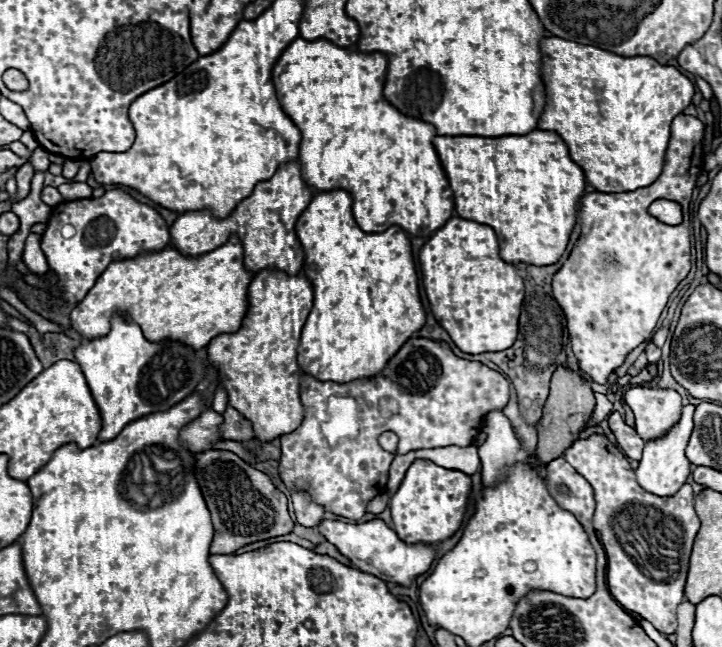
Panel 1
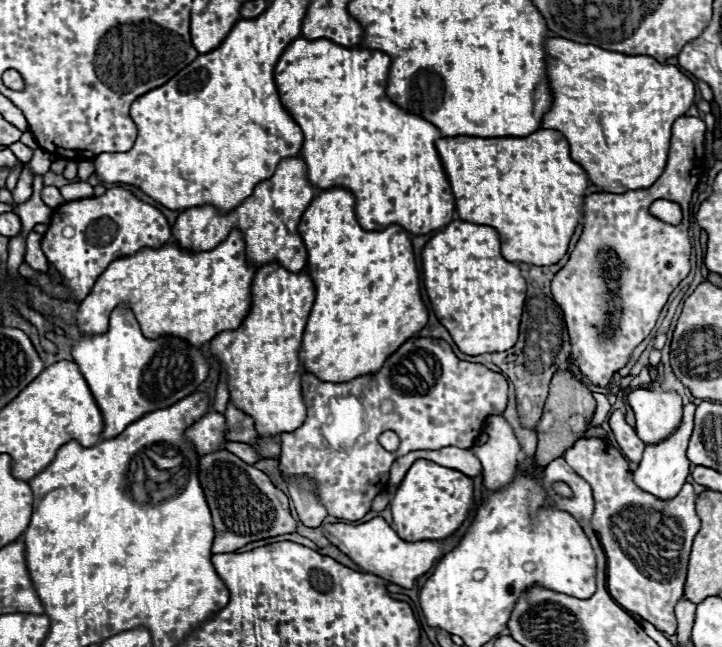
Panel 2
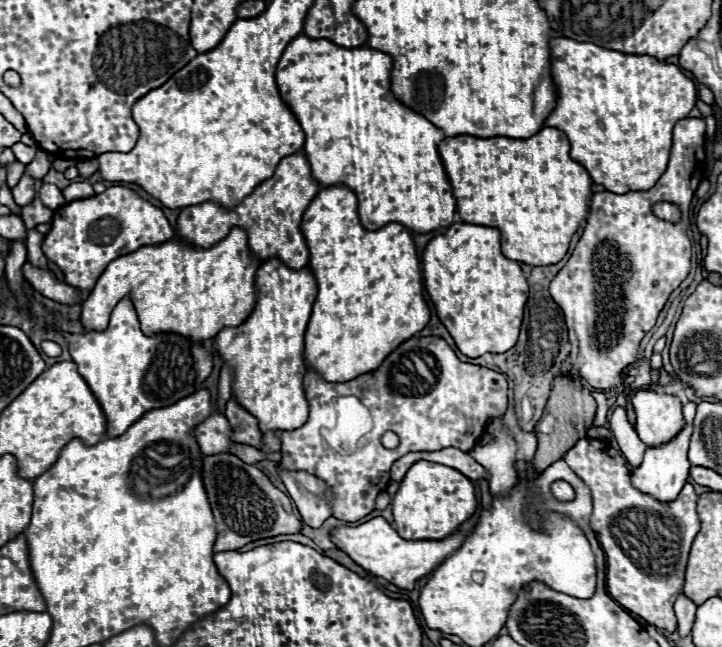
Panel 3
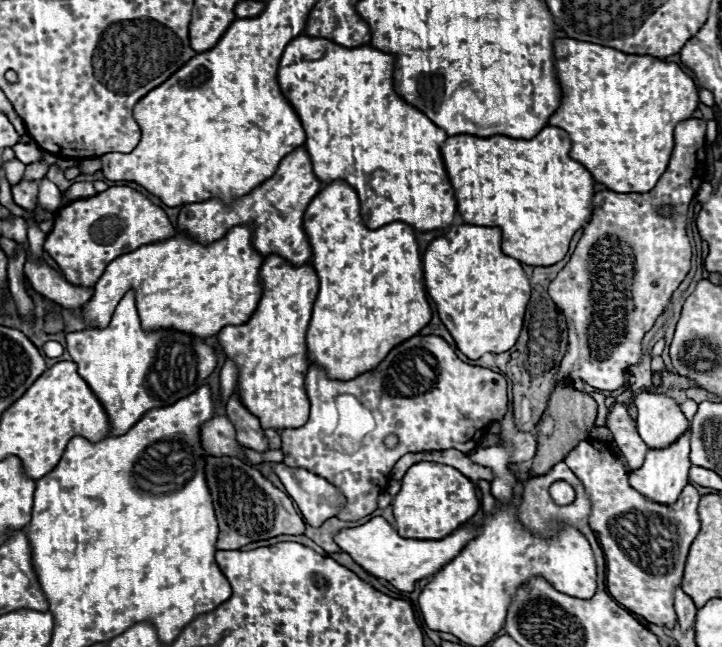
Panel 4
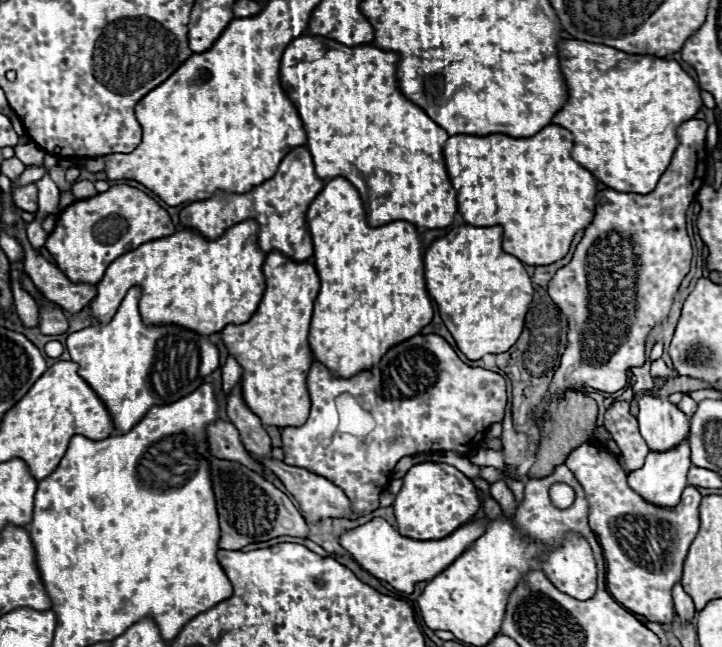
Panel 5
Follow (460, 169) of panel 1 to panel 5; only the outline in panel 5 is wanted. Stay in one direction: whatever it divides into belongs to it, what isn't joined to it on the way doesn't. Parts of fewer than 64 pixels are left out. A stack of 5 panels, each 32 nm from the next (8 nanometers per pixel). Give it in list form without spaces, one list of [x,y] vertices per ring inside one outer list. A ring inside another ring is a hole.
[[[548,124],[532,138],[512,138],[506,134],[470,136],[456,134],[444,144],[444,160],[452,186],[458,194],[458,212],[470,226],[502,226],[506,254],[530,266],[546,266],[562,260],[574,234],[586,228],[594,216],[596,178],[570,156],[572,134],[556,124]]]

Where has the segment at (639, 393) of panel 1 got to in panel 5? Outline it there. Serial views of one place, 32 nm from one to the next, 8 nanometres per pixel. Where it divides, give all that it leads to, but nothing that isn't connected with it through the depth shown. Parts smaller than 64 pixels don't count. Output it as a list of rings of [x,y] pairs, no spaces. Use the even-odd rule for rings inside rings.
[[[644,394],[638,398],[638,408],[638,428],[650,450],[670,450],[688,436],[690,420],[668,398]]]

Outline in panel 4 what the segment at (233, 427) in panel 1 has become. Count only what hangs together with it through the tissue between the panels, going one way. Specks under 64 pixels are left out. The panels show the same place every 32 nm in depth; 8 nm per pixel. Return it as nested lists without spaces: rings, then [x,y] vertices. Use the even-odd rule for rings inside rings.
[[[232,394],[228,404],[226,404],[226,418],[234,424],[236,428],[236,440],[246,446],[252,448],[256,452],[266,452],[268,450],[268,442],[264,436],[264,430],[260,428],[260,422],[254,414],[250,414],[242,402],[238,400],[238,394]]]

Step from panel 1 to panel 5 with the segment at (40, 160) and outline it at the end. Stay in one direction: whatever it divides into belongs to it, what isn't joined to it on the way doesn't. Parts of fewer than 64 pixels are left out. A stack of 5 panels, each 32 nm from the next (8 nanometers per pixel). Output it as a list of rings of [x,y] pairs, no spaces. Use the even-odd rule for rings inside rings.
[[[28,166],[28,168],[24,170],[24,174],[20,176],[20,180],[16,180],[16,182],[12,184],[12,188],[18,188],[18,186],[22,186],[22,184],[32,184],[32,182],[40,180],[44,174],[46,174],[46,168],[44,168],[44,166]]]

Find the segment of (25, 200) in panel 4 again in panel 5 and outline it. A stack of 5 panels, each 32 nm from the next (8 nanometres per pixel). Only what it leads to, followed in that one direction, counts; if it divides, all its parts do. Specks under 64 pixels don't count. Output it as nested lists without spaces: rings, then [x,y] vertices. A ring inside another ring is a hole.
[[[28,184],[15,189],[13,198],[17,207],[26,212],[35,213],[38,210],[37,194],[36,184]]]

